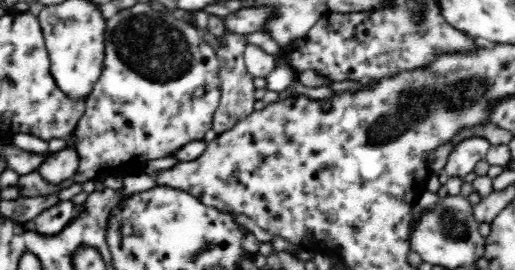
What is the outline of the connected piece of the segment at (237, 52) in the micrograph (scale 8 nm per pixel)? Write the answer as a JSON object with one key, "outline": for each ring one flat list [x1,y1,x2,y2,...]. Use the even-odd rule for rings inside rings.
{"outline":[[227,32,218,37,219,49,216,56,219,58,219,81,221,88,221,97,219,105,213,113,211,128,215,133,220,134,229,129,233,129,241,119,253,113,253,103,255,103,255,87,253,86,252,75,247,71,245,60,243,60,243,49,248,46,243,35,235,32]]}

